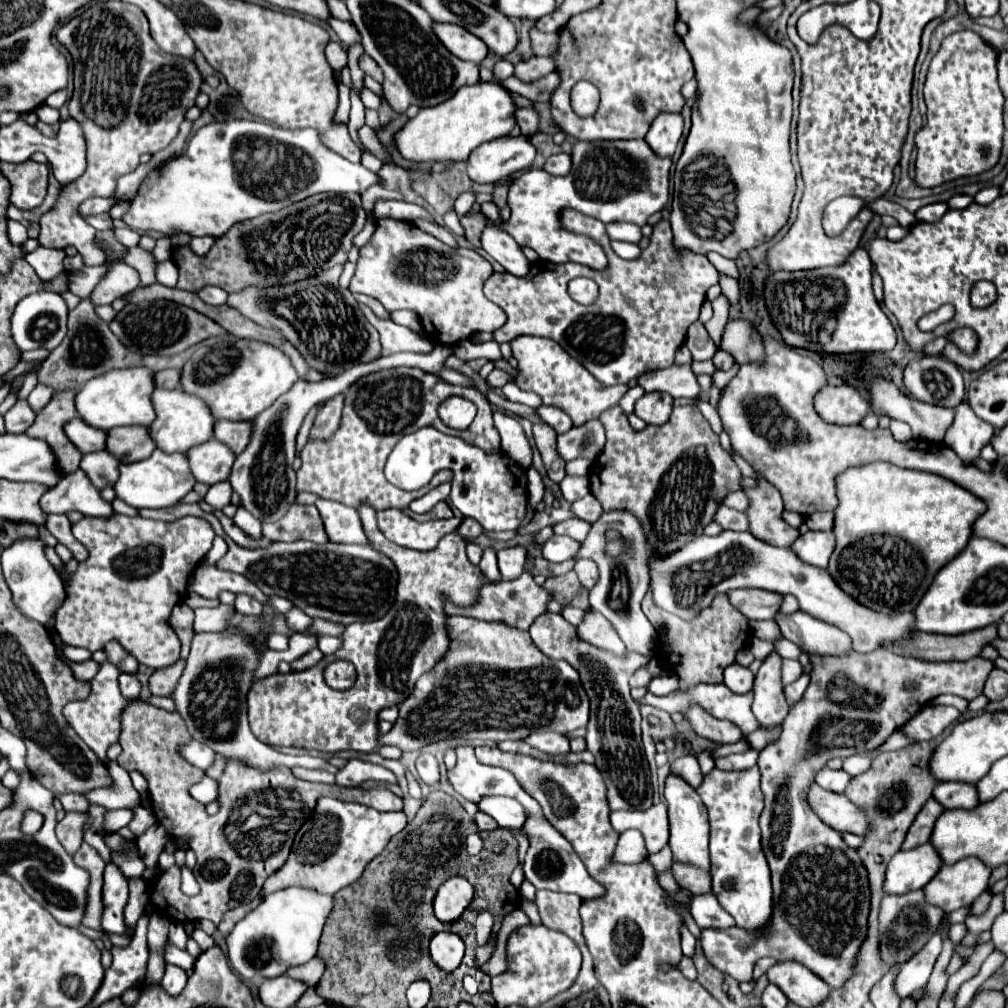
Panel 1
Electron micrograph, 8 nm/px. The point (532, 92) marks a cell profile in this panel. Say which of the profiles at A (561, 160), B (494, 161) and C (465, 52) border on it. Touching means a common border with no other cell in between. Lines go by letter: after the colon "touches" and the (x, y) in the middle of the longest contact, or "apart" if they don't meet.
A: apart
B: apart
C: apart

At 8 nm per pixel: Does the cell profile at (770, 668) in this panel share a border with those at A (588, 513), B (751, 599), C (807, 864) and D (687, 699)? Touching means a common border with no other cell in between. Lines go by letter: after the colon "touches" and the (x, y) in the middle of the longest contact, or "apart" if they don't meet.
A: apart
B: apart
C: touches (785, 717)
D: touches (752, 710)

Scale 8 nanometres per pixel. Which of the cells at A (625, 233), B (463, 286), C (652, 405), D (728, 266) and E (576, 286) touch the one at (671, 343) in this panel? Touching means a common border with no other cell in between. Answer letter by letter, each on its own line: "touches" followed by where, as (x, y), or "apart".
A: touches (606, 232)
B: touches (495, 303)
C: apart
D: touches (711, 263)
E: touches (576, 300)

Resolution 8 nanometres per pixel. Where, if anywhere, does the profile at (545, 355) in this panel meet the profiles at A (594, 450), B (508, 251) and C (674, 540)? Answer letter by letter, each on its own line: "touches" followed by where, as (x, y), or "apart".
A: touches (586, 422)
B: apart
C: touches (607, 410)

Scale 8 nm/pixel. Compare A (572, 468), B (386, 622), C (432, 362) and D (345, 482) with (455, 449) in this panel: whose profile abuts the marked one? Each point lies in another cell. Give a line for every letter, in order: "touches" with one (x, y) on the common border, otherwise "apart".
A: apart
B: touches (476, 521)
C: apart
D: touches (438, 470)

